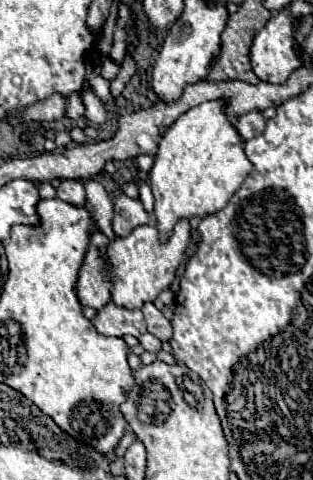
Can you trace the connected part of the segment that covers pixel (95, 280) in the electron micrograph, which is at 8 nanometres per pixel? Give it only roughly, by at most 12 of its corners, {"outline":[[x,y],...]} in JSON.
{"outline":[[102,231],[90,245],[76,281],[84,307],[102,309],[110,301],[106,261],[110,239]]}

